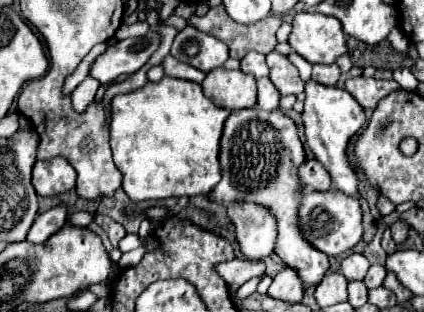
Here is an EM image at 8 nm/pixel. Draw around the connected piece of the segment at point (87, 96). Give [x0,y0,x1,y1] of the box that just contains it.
[71,77,99,113]

